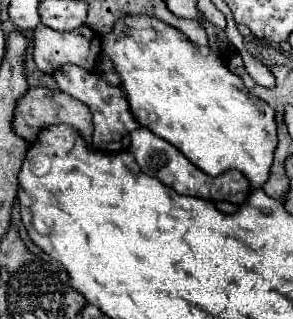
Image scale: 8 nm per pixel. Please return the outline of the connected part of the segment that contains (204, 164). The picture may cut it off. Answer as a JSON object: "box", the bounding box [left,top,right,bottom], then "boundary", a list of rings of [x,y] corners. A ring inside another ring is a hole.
{"box":[101,16,277,188],"boundary":[[[123,16],[113,32],[109,32],[105,40],[101,38],[101,52],[111,58],[115,74],[121,78],[121,88],[127,94],[131,114],[143,128],[173,144],[209,176],[239,170],[249,178],[251,188],[265,184],[277,146],[275,112],[267,102],[251,96],[241,78],[229,72],[225,62],[209,46],[193,46],[183,32],[151,16]]]}

